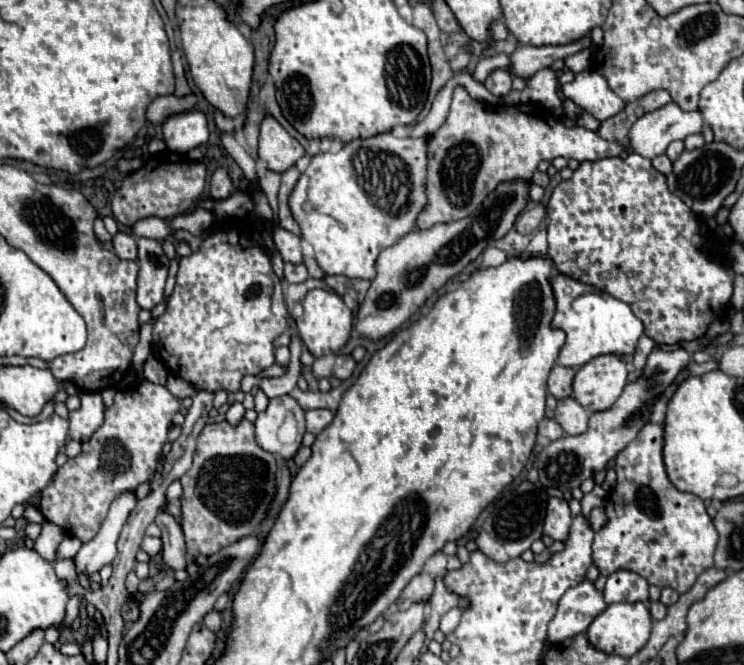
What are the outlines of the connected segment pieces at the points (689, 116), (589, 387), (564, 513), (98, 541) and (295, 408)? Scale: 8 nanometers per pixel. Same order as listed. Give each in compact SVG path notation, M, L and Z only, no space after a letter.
M667 103L665 107L645 113L635 121L633 129L629 131L629 143L635 153L653 159L663 155L671 141L701 133L701 127L703 119L699 111L685 113L675 103Z
M599 355L579 367L573 379L573 399L589 409L605 411L621 395L627 383L627 369L619 355Z
M551 497L547 503L547 515L545 515L545 535L553 537L555 541L565 541L569 537L571 527L571 513L565 499Z
M135 491L121 493L121 497L113 501L97 537L93 537L93 541L87 541L77 553L75 557L77 571L99 571L103 565L111 563L117 557L117 537L135 503L137 503Z
M291 395L273 397L269 407L257 415L255 421L255 441L261 449L281 455L285 459L293 457L301 447L305 435L305 411Z

